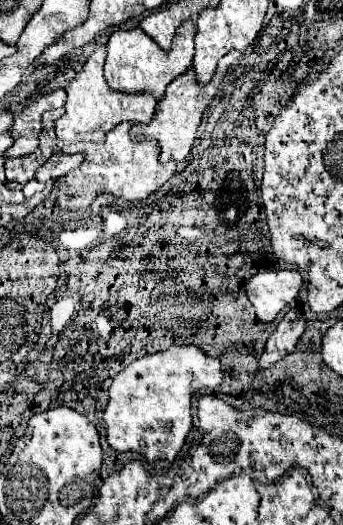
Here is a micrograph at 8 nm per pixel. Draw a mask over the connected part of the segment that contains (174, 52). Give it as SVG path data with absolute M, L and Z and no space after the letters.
M191 19L185 21L175 33L171 49L163 51L139 27L113 31L113 35L109 37L109 43L107 43L109 53L107 53L107 59L105 59L105 79L107 79L109 87L115 89L115 91L127 91L127 93L151 91L155 95L155 99L161 99L165 87L175 77L179 77L183 71L187 71L187 67L191 67L195 33L197 33L197 25Z

